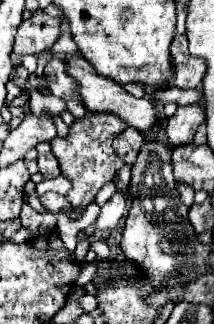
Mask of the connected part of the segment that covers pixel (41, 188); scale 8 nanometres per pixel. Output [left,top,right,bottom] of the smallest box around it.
[36,176,72,196]

